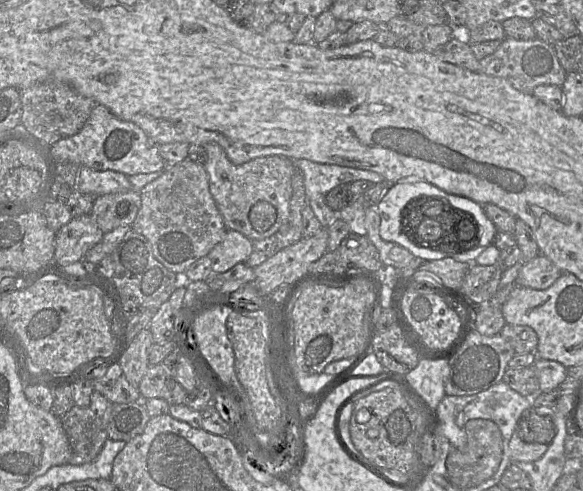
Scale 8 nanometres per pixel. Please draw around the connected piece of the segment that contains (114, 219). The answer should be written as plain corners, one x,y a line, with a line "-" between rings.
140,190
109,193
95,198
91,218
103,233
119,226
131,226
141,207

